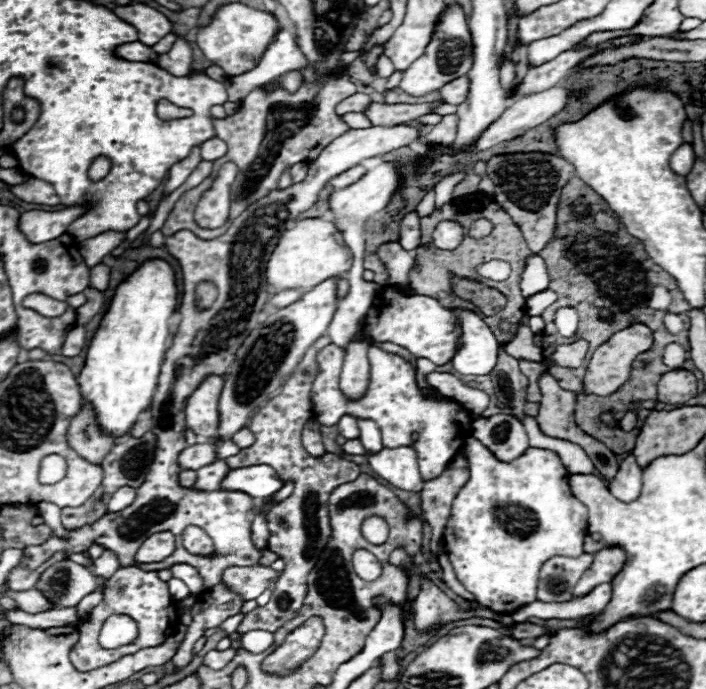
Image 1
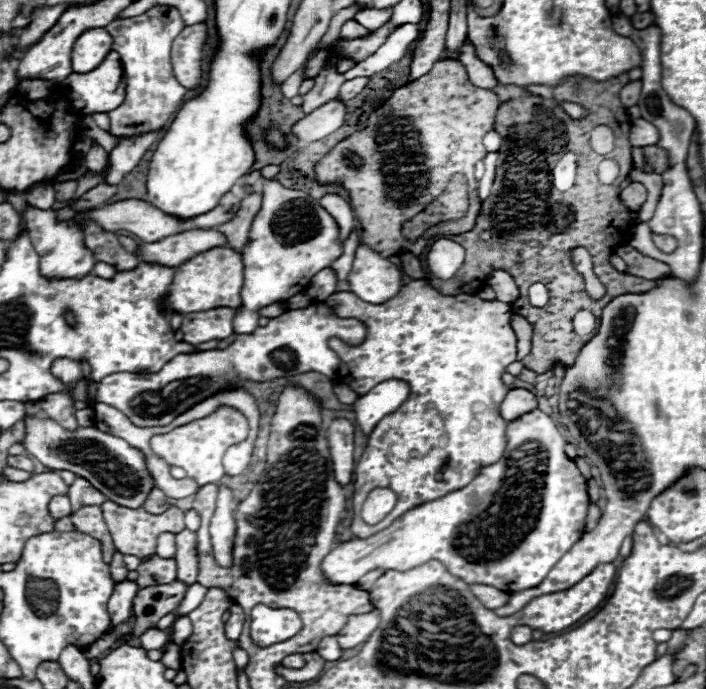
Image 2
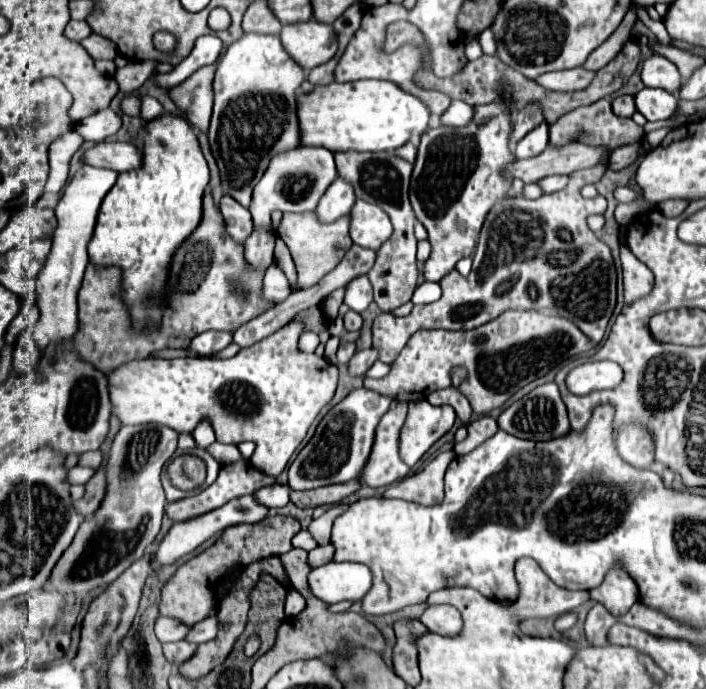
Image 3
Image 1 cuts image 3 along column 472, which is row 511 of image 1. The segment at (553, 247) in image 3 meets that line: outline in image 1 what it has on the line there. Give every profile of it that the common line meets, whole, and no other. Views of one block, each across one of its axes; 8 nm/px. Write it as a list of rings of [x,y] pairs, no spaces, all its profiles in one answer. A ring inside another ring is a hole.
[[[322,336],[318,342],[314,342],[314,346],[308,348],[308,352],[304,354],[302,362],[296,366],[294,374],[292,374],[292,376],[286,380],[286,384],[282,386],[280,394],[274,396],[274,398],[272,398],[272,400],[270,400],[252,420],[250,420],[250,426],[248,426],[248,428],[254,432],[256,442],[254,442],[250,448],[242,448],[236,456],[226,458],[226,464],[228,464],[231,469],[254,466],[254,464],[268,464],[268,466],[272,466],[272,468],[280,474],[282,482],[288,482],[288,480],[294,482],[294,492],[292,492],[286,500],[282,500],[282,502],[278,502],[278,504],[266,508],[266,522],[268,522],[268,530],[270,530],[270,550],[272,550],[274,554],[278,554],[278,558],[284,560],[284,570],[280,572],[280,578],[276,580],[276,584],[274,584],[274,588],[272,588],[272,598],[270,598],[270,602],[268,602],[266,606],[260,606],[260,608],[248,612],[248,614],[244,616],[244,620],[240,622],[238,630],[236,630],[238,634],[246,634],[246,632],[250,632],[250,630],[270,630],[270,632],[274,632],[274,630],[278,630],[286,620],[296,618],[296,612],[300,612],[300,608],[302,608],[302,604],[304,604],[304,598],[306,598],[306,578],[308,578],[310,570],[314,568],[314,564],[316,564],[320,552],[324,550],[326,540],[330,538],[330,532],[332,532],[332,530],[330,530],[330,516],[328,516],[328,496],[330,496],[330,492],[332,492],[336,486],[340,486],[340,484],[344,484],[344,482],[352,482],[352,480],[356,480],[356,478],[360,476],[360,466],[358,466],[358,464],[354,464],[354,462],[350,462],[350,460],[344,460],[344,458],[338,456],[338,454],[310,456],[310,454],[302,448],[302,442],[300,442],[302,428],[304,428],[304,424],[306,424],[306,422],[312,418],[312,414],[314,414],[314,412],[312,412],[312,402],[310,402],[310,392],[312,392],[312,382],[314,382],[316,372],[318,372],[316,356],[318,356],[318,352],[320,352],[324,346],[328,346],[328,344],[332,344],[330,336]]]

